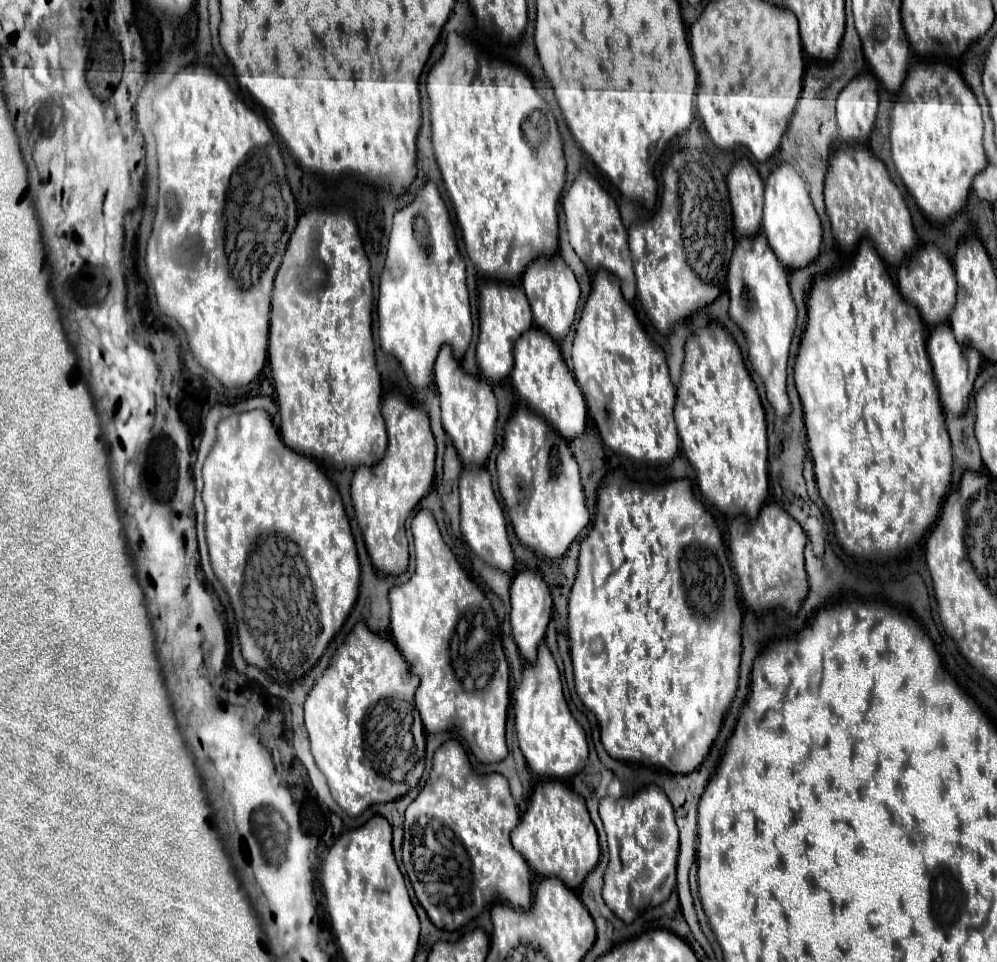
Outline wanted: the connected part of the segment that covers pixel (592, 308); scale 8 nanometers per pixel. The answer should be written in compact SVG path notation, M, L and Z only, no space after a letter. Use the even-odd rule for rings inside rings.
M599 269L593 277L591 295L583 307L579 327L573 339L573 375L583 391L589 415L593 417L599 435L607 449L627 455L633 461L671 463L679 453L679 435L673 421L676 390L669 379L669 369L661 347L657 347L639 325L635 311L619 291L619 279L609 271Z

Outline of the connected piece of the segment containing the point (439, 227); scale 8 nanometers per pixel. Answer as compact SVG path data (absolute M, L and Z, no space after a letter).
M431 181L393 217L385 267L379 279L377 317L381 349L399 361L415 389L433 383L435 357L443 345L449 345L453 357L461 361L471 343L473 321L465 285L465 261L457 251L447 207Z

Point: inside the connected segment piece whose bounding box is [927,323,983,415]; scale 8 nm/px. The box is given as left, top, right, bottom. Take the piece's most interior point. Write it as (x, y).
(955, 368)

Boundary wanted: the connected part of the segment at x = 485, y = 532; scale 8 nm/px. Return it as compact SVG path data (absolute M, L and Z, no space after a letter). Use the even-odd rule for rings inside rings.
M463 469L459 479L459 493L461 493L461 533L471 547L471 551L483 559L489 567L501 569L505 573L511 573L515 567L513 549L507 541L507 529L505 529L505 517L501 511L501 505L493 493L491 477L485 473L485 469Z

